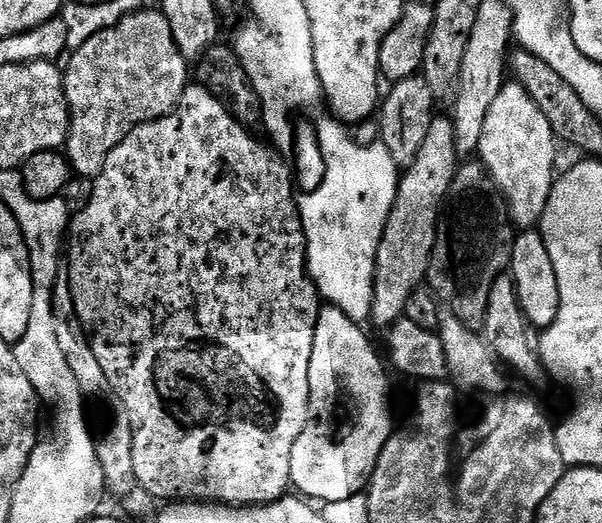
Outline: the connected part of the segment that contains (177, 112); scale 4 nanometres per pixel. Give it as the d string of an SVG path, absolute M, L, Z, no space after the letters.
M199 83L189 84L188 88L180 96L176 108L164 117L159 117L156 121L148 121L144 125L138 125L130 130L110 151L110 155L104 160L104 166L100 168L94 180L91 182L92 194L88 197L88 202L84 205L84 210L80 214L73 216L70 221L70 236L66 241L66 272L68 275L68 286L74 295L74 307L78 311L78 319L82 323L88 337L96 337L96 341L104 341L108 337L108 329L116 329L112 337L116 341L136 341L140 349L160 349L164 353L164 369L156 373L156 393L160 393L160 401L156 401L156 409L152 409L152 417L144 417L144 421L138 422L132 431L132 446L134 447L134 475L136 476L139 488L143 490L149 498L161 497L161 502L175 503L177 501L194 501L197 503L219 503L222 505L235 505L237 507L247 507L249 505L268 505L271 501L279 501L285 496L286 490L292 485L292 448L300 432L308 424L308 368L310 367L310 355L314 347L314 331L316 330L316 320L322 308L322 298L317 291L316 285L308 275L308 244L304 238L304 224L300 218L298 208L298 197L294 192L294 173L288 165L272 149L267 149L260 141L255 141L251 137L249 130L238 124L230 115L230 111L212 94Z

